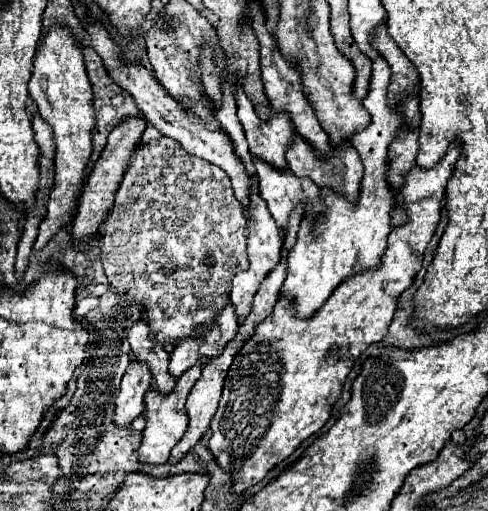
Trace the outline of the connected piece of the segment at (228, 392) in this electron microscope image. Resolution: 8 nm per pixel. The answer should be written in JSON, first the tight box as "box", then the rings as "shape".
{"box":[207,141,461,493],"shape":[[[455,141],[449,145],[449,151],[445,153],[441,161],[437,161],[435,167],[423,169],[415,165],[405,173],[403,187],[401,187],[401,199],[405,199],[405,203],[401,205],[401,209],[405,211],[407,221],[403,225],[397,225],[389,233],[387,249],[383,251],[379,267],[365,269],[357,275],[347,277],[343,283],[339,283],[339,287],[313,313],[313,317],[305,317],[305,319],[297,317],[291,305],[293,299],[279,293],[269,317],[257,323],[253,337],[235,355],[227,371],[219,409],[211,419],[213,435],[207,441],[217,463],[225,471],[231,473],[233,487],[235,487],[233,491],[241,493],[247,487],[259,483],[265,477],[265,473],[273,469],[277,463],[281,463],[283,459],[287,459],[301,445],[303,439],[317,433],[329,419],[329,411],[331,411],[329,407],[341,395],[341,387],[345,383],[347,373],[353,367],[353,359],[357,359],[371,343],[385,339],[387,327],[397,307],[397,297],[413,283],[415,273],[421,269],[423,251],[429,245],[439,225],[439,211],[445,199],[445,185],[459,159],[459,153],[461,153],[459,149],[461,149],[461,143]]]}

